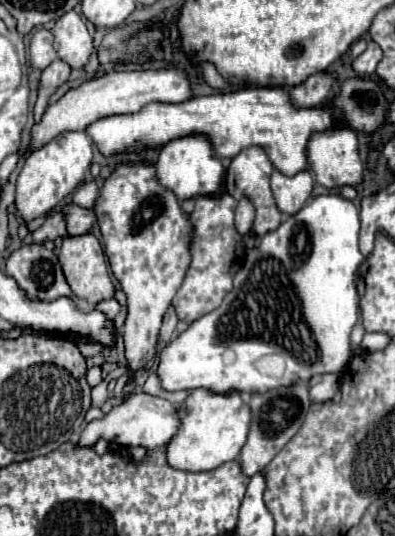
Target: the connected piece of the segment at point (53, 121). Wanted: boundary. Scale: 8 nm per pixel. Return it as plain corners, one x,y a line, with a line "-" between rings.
160,68
160,70
134,70
134,72
108,72
100,78
84,82
82,86
64,94
56,104
48,106
44,118
34,124
30,148
36,150
56,138
62,132
86,130
88,124
104,116
114,114
134,114
150,102
186,102
192,96
190,78
178,68

